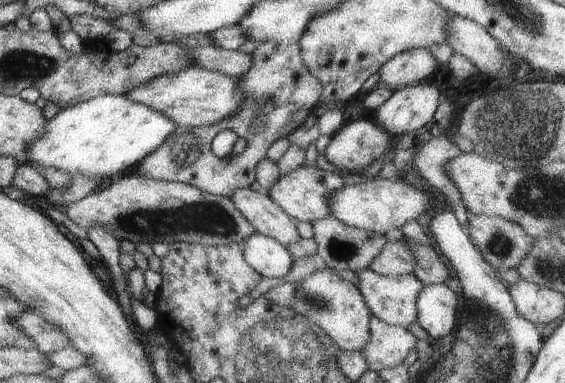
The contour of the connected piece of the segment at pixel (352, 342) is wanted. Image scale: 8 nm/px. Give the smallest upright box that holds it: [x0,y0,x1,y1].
[289,268,373,351]

